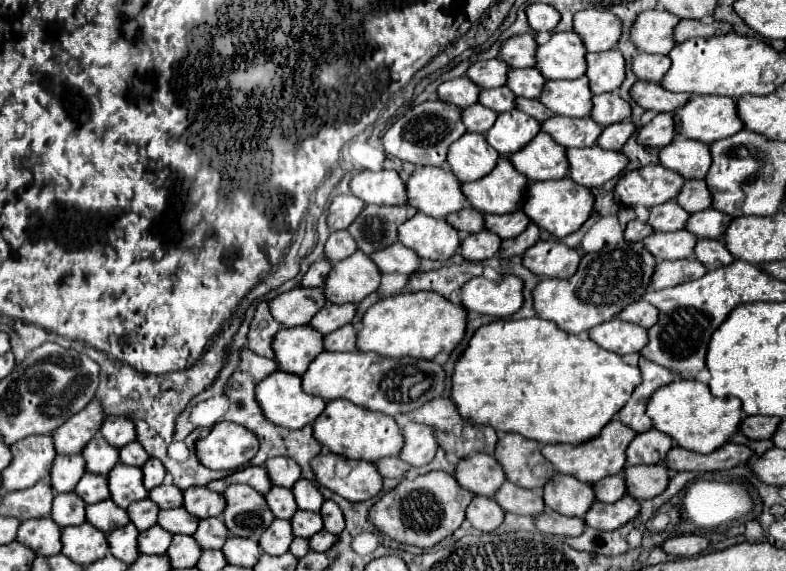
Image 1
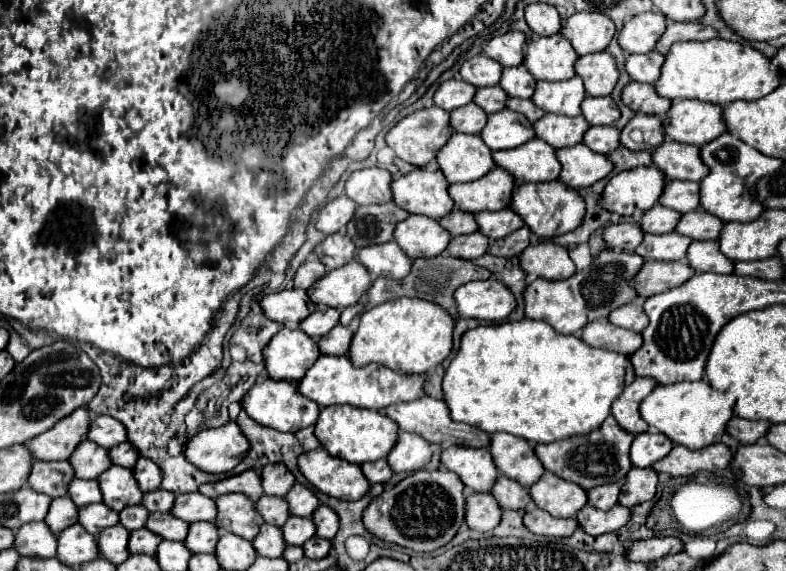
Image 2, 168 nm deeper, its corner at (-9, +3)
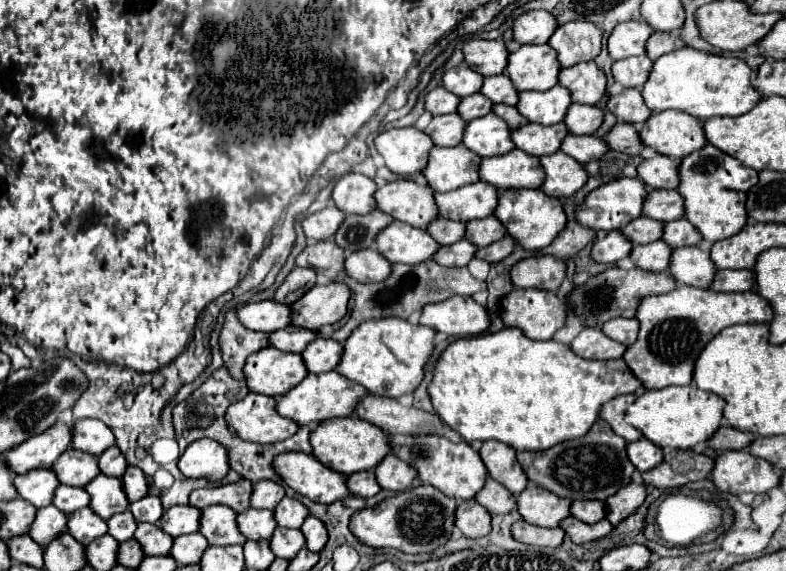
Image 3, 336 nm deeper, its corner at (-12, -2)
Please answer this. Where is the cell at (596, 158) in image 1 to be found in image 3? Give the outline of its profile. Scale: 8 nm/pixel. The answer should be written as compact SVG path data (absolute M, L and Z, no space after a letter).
M558 151L554 155L540 157L540 163L546 171L546 181L542 183L542 191L552 197L570 197L580 187L586 185L588 173L586 167L570 157L566 153Z

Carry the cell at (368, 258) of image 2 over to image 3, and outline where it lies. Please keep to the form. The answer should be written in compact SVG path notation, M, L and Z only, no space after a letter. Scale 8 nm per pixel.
M362 249L362 251L354 251L348 259L346 259L346 273L362 283L370 283L370 281L386 281L386 277L390 275L390 261L386 261L386 257L382 257L376 249Z

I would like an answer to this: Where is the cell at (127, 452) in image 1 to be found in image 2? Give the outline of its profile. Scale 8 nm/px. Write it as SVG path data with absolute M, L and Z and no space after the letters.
M123 442L123 444L119 444L119 446L115 446L115 448L109 450L109 458L117 466L133 468L135 466L135 460L139 458L139 452L135 452L135 448L131 448L131 444Z

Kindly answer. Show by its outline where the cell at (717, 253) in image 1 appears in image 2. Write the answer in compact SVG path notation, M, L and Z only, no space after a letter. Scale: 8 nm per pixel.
M691 242L687 248L687 260L695 272L715 272L715 274L733 272L733 262L719 252L717 242Z

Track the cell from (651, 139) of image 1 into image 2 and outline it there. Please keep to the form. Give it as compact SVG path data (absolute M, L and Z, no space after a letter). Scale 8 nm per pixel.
M637 112L625 128L621 130L621 144L633 152L637 150L653 150L663 142L663 132L659 132L659 120L657 116L647 116L643 112Z

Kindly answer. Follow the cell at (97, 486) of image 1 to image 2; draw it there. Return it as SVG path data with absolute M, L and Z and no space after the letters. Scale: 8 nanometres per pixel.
M73 478L67 490L67 496L77 504L77 506L87 506L93 502L101 502L101 492L99 492L99 484L95 484L95 480L79 480Z

